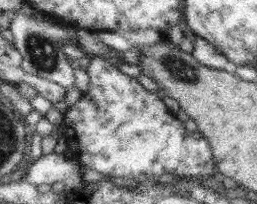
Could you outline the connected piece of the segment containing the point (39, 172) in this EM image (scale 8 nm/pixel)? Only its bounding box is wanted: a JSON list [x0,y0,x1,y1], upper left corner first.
[23,154,84,187]

